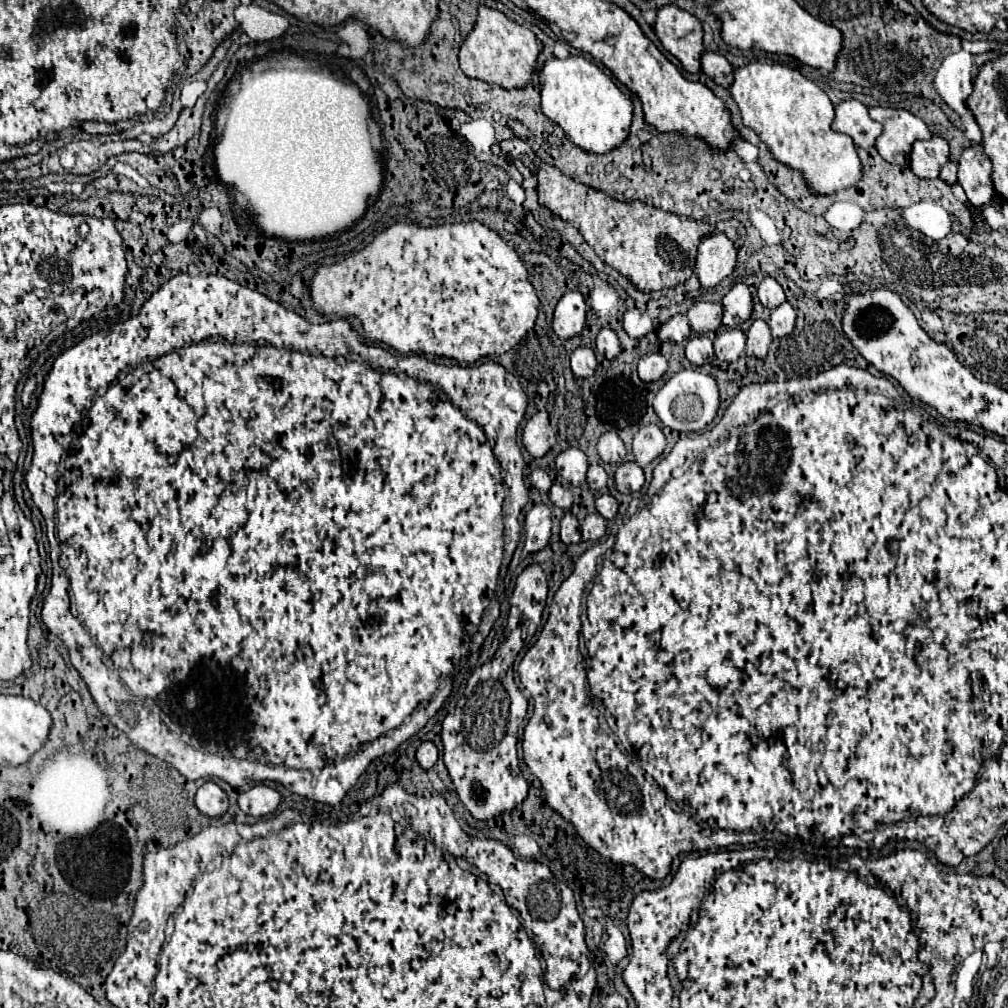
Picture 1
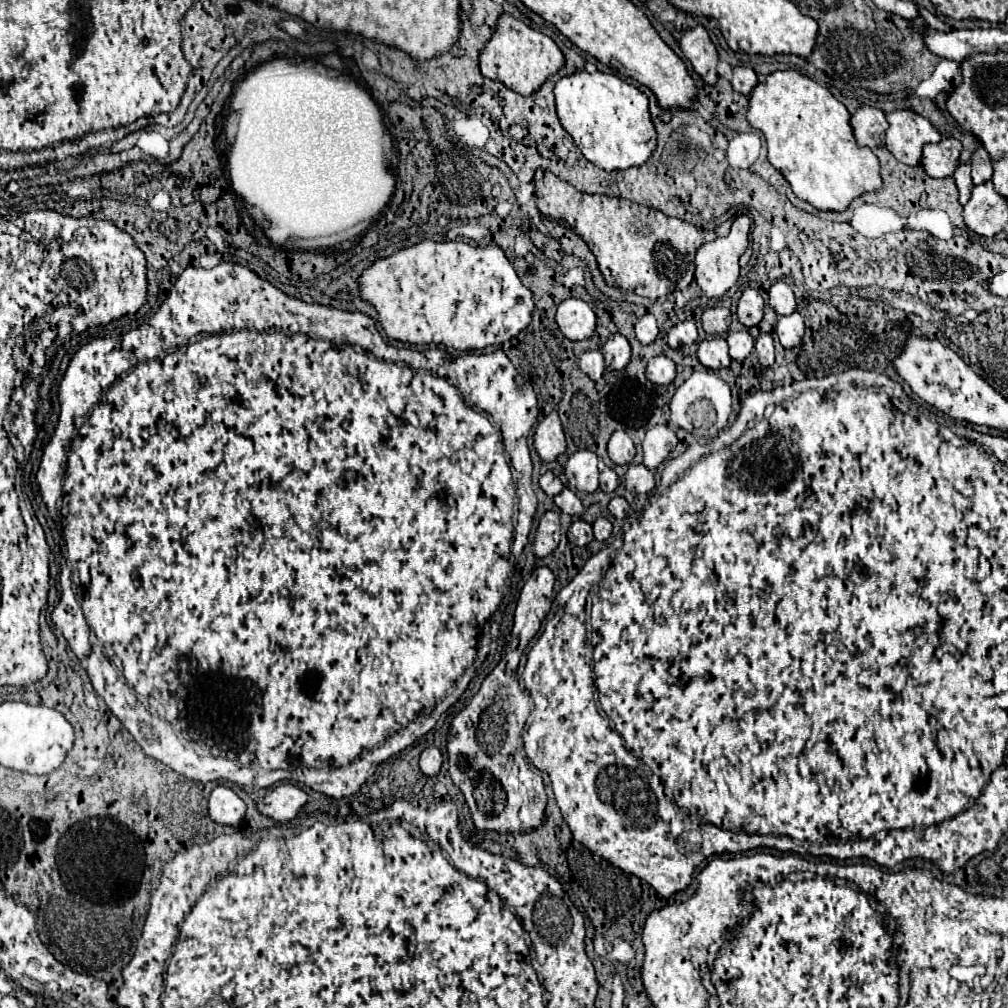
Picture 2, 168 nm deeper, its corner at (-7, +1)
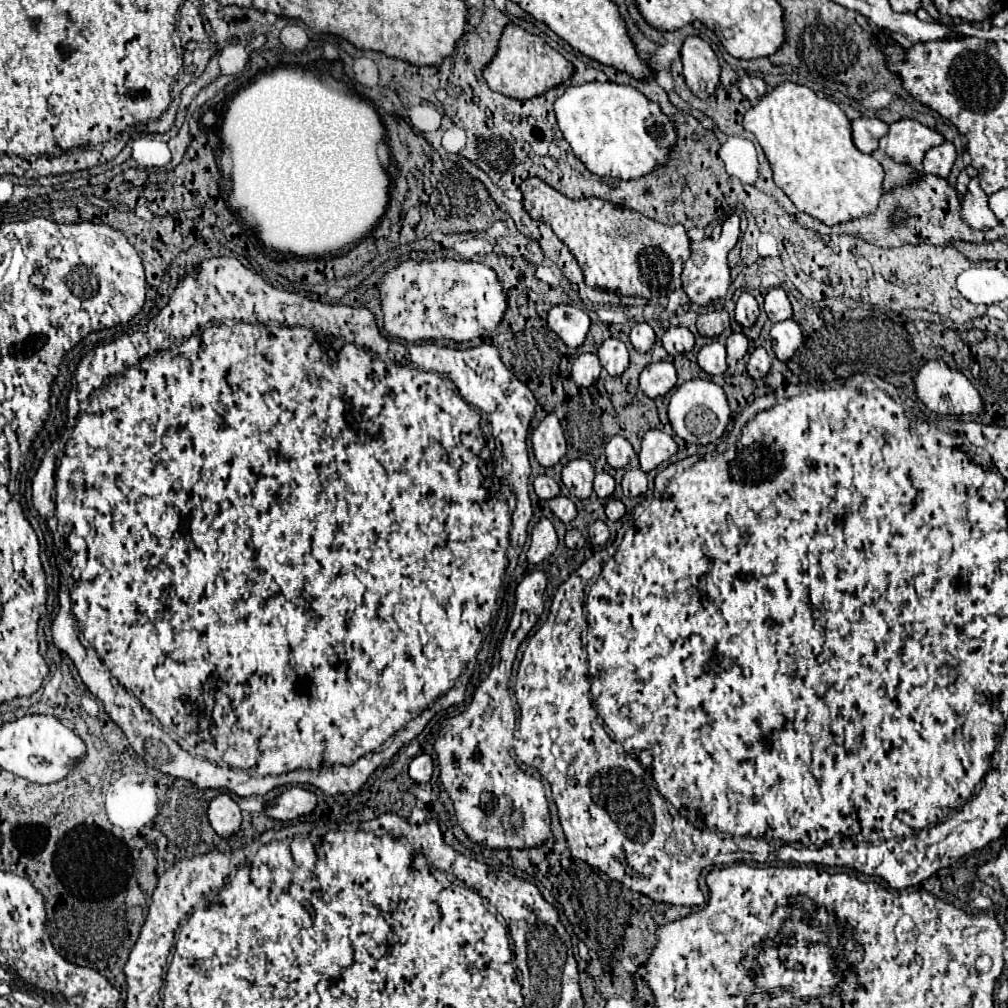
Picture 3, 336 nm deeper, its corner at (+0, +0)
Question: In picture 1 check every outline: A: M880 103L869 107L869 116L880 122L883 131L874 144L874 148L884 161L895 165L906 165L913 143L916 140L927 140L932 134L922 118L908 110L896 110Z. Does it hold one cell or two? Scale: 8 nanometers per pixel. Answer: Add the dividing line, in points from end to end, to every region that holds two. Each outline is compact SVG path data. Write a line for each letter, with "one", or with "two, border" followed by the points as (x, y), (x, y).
A: one

